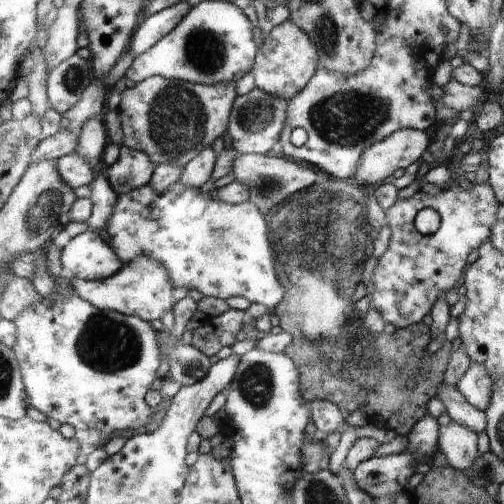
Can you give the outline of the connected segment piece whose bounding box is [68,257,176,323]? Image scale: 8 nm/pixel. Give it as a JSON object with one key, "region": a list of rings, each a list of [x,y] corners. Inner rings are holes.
{"region":[[[136,257],[124,264],[114,277],[104,280],[85,281],[75,277],[68,280],[70,290],[74,290],[74,294],[80,295],[80,298],[88,301],[92,306],[100,310],[111,310],[130,316],[136,315],[149,323],[162,318],[170,310],[173,312],[176,300],[172,297],[172,292],[176,287],[171,284],[168,271],[150,257]]]}

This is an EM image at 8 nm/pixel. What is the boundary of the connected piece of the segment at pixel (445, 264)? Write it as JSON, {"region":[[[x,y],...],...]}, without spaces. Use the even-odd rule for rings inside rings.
{"region":[[[487,182],[473,185],[472,191],[458,187],[445,189],[437,195],[429,195],[418,190],[408,200],[396,201],[385,210],[385,224],[390,227],[392,234],[388,249],[378,258],[378,264],[374,268],[372,294],[368,292],[368,297],[372,298],[370,309],[376,309],[386,322],[392,322],[397,328],[420,323],[422,318],[431,311],[438,297],[457,286],[458,279],[468,265],[468,254],[482,243],[489,242],[490,229],[497,217],[497,198]],[[428,207],[439,212],[440,228],[438,233],[424,236],[416,230],[414,219],[419,210]]]}

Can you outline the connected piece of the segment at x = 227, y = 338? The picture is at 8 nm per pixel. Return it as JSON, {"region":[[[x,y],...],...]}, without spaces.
{"region":[[[229,309],[221,315],[207,318],[194,330],[191,344],[206,356],[214,356],[222,348],[235,344],[236,334],[246,319],[246,312],[238,309]]]}

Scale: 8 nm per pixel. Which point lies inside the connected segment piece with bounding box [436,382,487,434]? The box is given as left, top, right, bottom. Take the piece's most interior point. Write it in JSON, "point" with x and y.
{"point":[460,411]}

